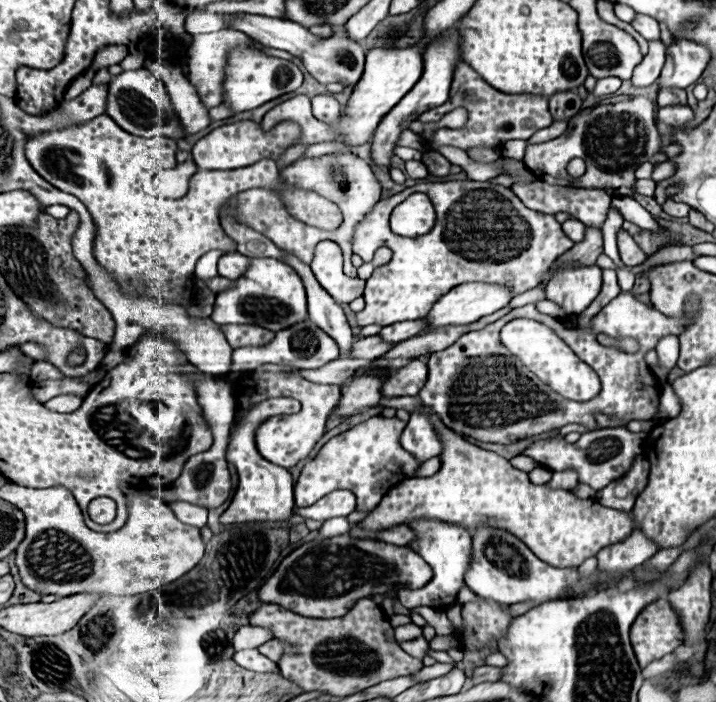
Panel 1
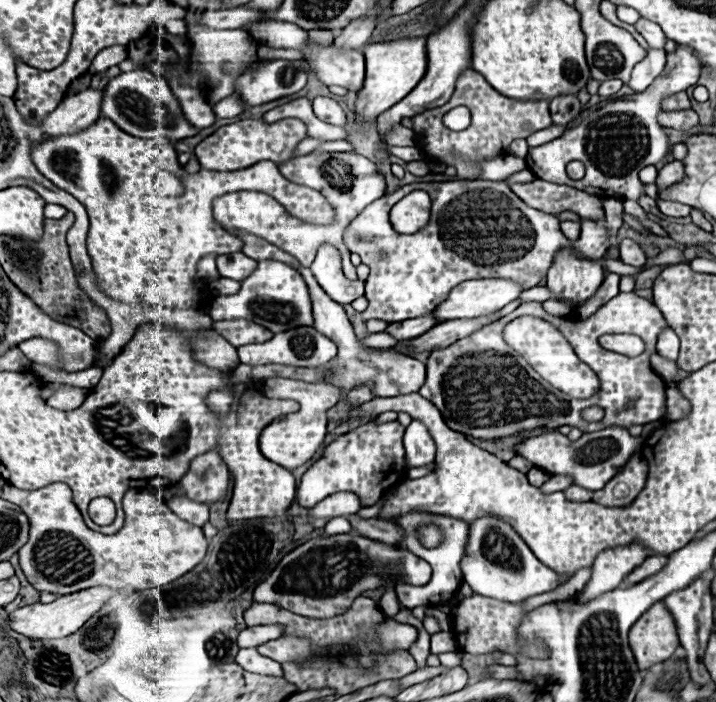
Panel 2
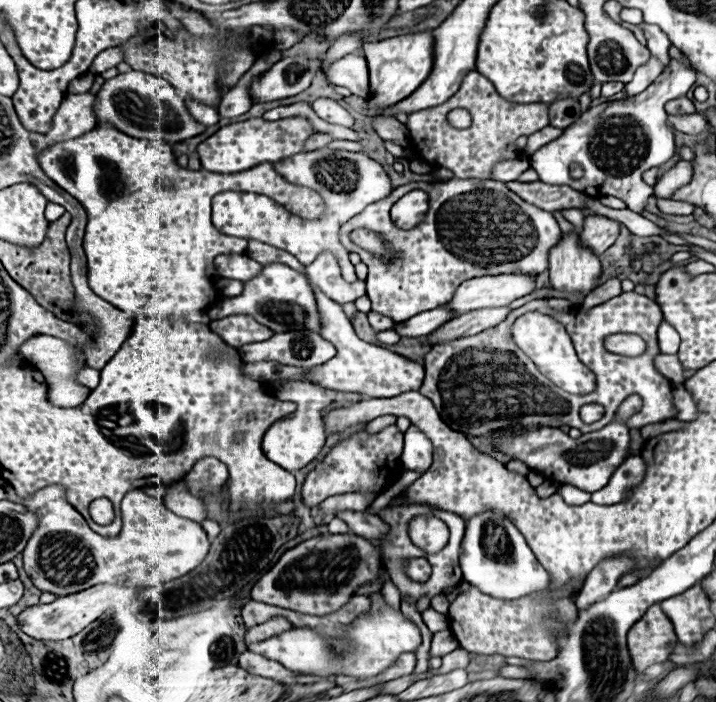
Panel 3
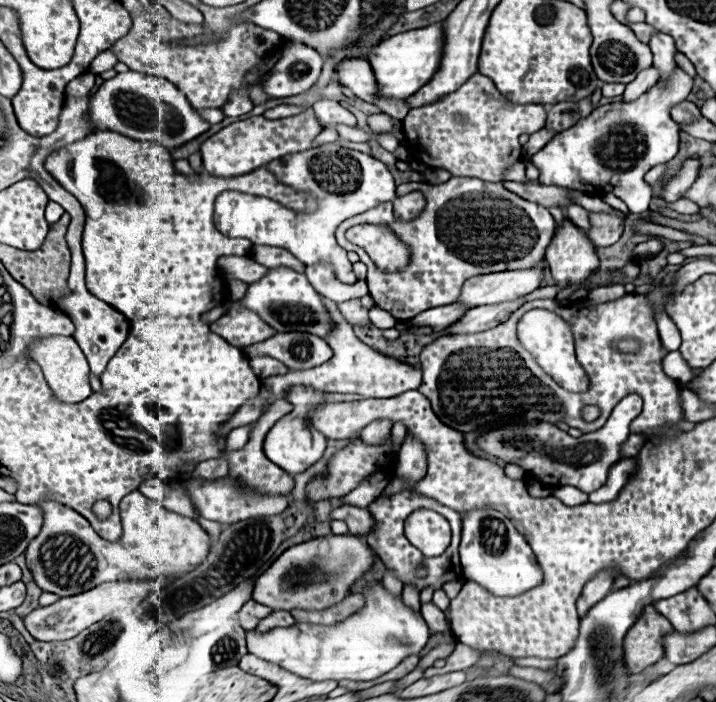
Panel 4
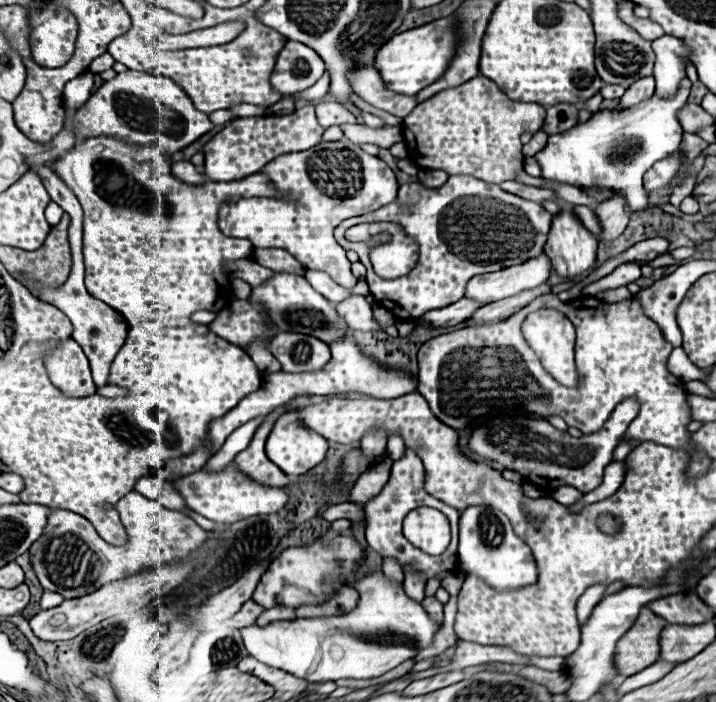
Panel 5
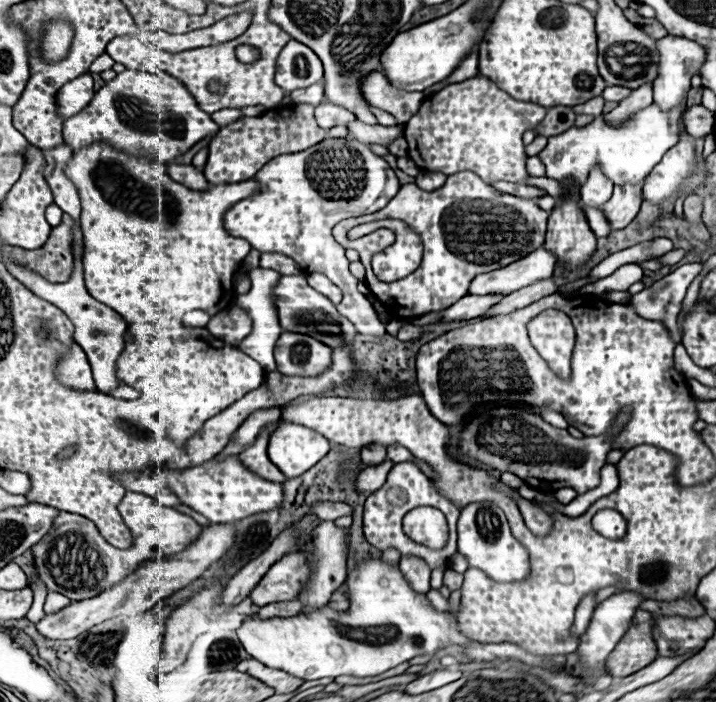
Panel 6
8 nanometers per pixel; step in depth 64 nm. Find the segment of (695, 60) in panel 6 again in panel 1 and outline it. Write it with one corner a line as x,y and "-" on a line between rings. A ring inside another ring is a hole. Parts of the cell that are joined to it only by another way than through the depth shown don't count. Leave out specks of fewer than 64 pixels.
636,14
634,20
630,22
634,26
636,32
640,32
646,40
660,40
660,28
658,28
658,22
652,20
650,16
644,16
644,14

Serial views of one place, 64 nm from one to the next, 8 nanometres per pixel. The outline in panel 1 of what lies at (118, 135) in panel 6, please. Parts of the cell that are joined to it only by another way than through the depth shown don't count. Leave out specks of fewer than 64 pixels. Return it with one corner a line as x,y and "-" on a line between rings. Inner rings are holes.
126,70
118,76
114,76
108,84
108,102
106,102
106,114
126,132
142,138
154,138
154,136
166,136
166,138
182,138
182,126
180,120
170,104
170,98
166,94
164,82
154,78
150,70

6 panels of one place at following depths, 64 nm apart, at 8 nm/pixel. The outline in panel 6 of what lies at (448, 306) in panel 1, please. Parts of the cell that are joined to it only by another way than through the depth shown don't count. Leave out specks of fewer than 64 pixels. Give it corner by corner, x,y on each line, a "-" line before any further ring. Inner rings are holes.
538,248
536,252
528,254
524,260
510,264
508,268
500,268
496,272
486,272
484,276
476,276
470,282
468,294
472,296
486,296
486,294
502,294
508,296
520,288
526,288
538,280
546,280
552,276
556,266
556,258

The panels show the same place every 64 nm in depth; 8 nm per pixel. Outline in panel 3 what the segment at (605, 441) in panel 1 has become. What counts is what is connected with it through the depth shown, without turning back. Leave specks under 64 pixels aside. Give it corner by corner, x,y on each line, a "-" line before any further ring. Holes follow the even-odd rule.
636,394
628,396
620,404
616,420
612,424
604,426
598,432
582,434
576,440
570,438
568,434
560,432
558,428
540,428
536,432
526,432
526,434
518,434
518,436
502,434
502,436
498,436
500,450
514,460
522,460
524,464
528,464
530,470
540,472
548,480
554,476
556,482
566,482
580,490
596,492
608,484
614,470
628,458
630,434
628,434
628,426
624,424
624,420
628,416
632,416
632,412
636,412
636,408
640,408
640,396
636,396

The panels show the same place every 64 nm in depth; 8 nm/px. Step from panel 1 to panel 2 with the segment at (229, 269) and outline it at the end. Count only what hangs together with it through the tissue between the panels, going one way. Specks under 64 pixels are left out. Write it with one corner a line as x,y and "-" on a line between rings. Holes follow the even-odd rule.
242,252
219,255
216,264
218,264
220,276
232,278
232,280
244,280
256,268
256,260
248,258

